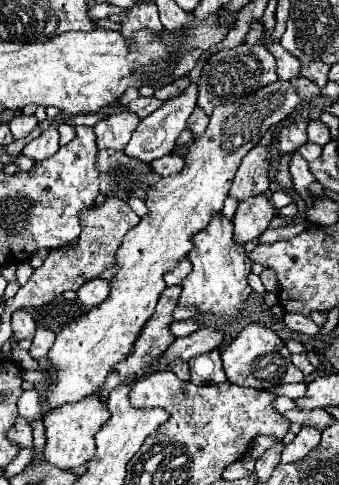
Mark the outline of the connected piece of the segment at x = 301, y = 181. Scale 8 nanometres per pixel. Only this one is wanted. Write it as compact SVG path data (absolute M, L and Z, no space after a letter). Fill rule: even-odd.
M295 152L295 156L293 156L293 160L291 160L291 178L293 178L293 184L295 184L295 190L307 200L307 198L311 198L313 194L309 192L309 186L315 182L315 176L311 174L311 170L309 170L309 164L301 158L301 154L299 152Z

